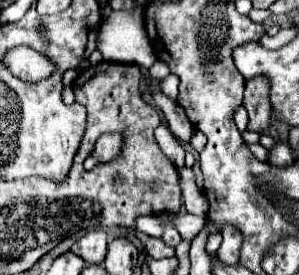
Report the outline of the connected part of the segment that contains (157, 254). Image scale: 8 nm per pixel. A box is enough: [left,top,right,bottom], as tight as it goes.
[138,235,176,259]

